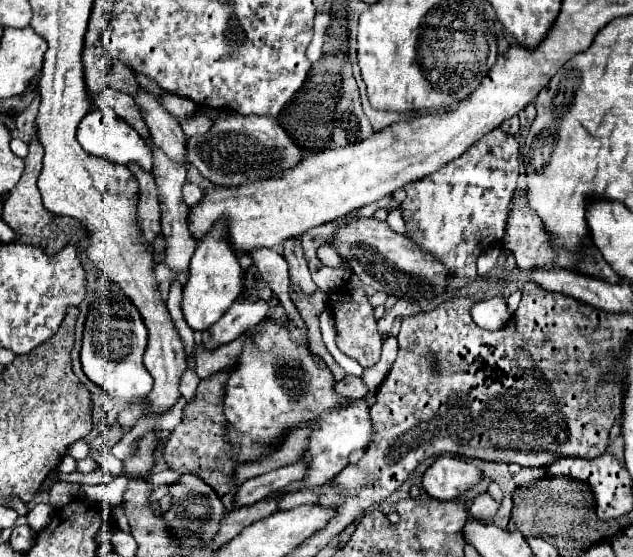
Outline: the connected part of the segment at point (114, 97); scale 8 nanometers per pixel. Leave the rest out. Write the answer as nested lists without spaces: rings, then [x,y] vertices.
[[[111,88],[101,92],[99,102],[103,106],[113,108],[121,118],[125,118],[125,122],[129,122],[143,138],[149,138],[149,128],[145,126],[145,120],[141,116],[141,110],[137,106],[137,102],[133,100],[133,96],[129,94],[121,94],[121,92],[113,92]]]

